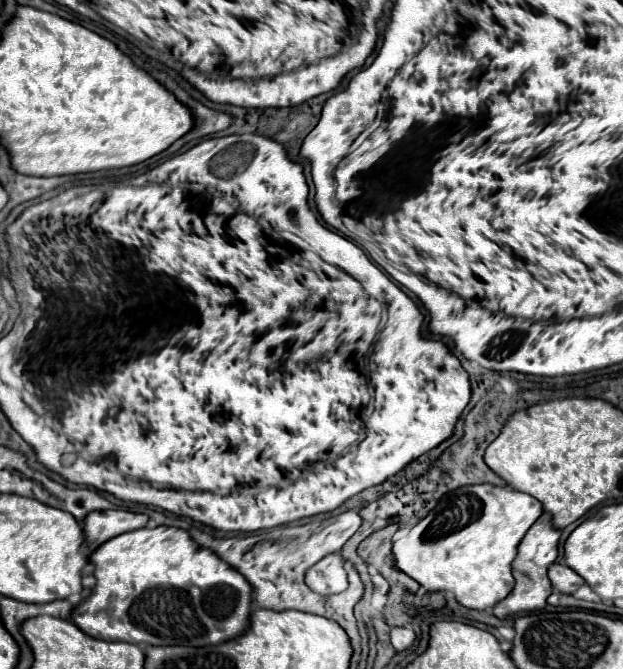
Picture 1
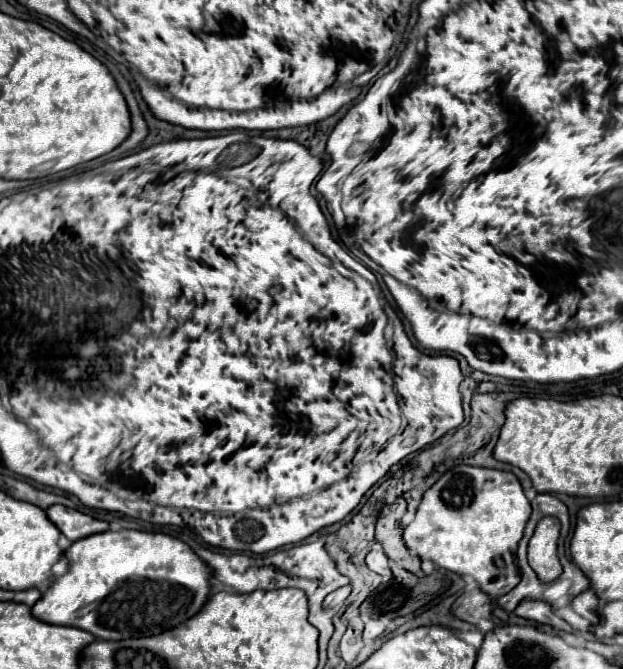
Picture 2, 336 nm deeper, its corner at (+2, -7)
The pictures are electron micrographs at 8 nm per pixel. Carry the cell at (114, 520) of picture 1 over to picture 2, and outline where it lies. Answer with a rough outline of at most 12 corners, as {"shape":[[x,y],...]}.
{"shape":[[65,505],[45,513],[63,533],[58,545],[109,529],[105,521]]}

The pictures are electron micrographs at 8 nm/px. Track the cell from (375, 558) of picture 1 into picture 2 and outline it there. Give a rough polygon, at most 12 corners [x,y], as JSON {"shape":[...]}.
{"shape":[[397,503],[383,505],[375,539],[385,555],[415,575],[423,575],[419,557],[403,541]]}

